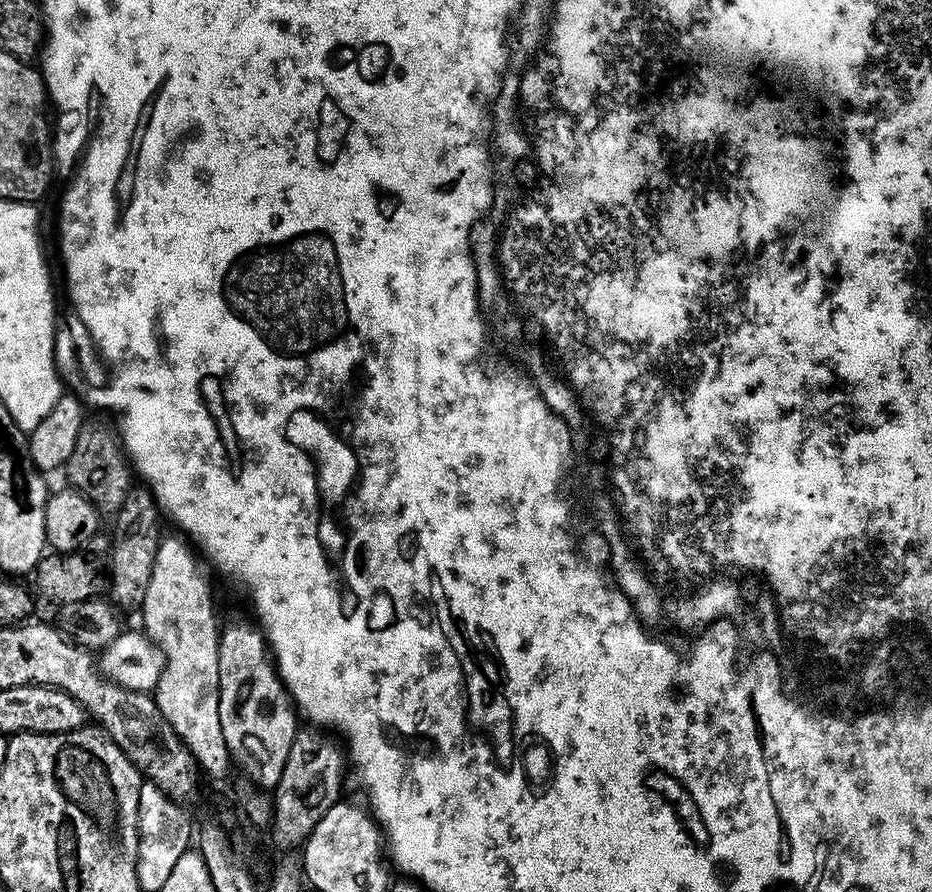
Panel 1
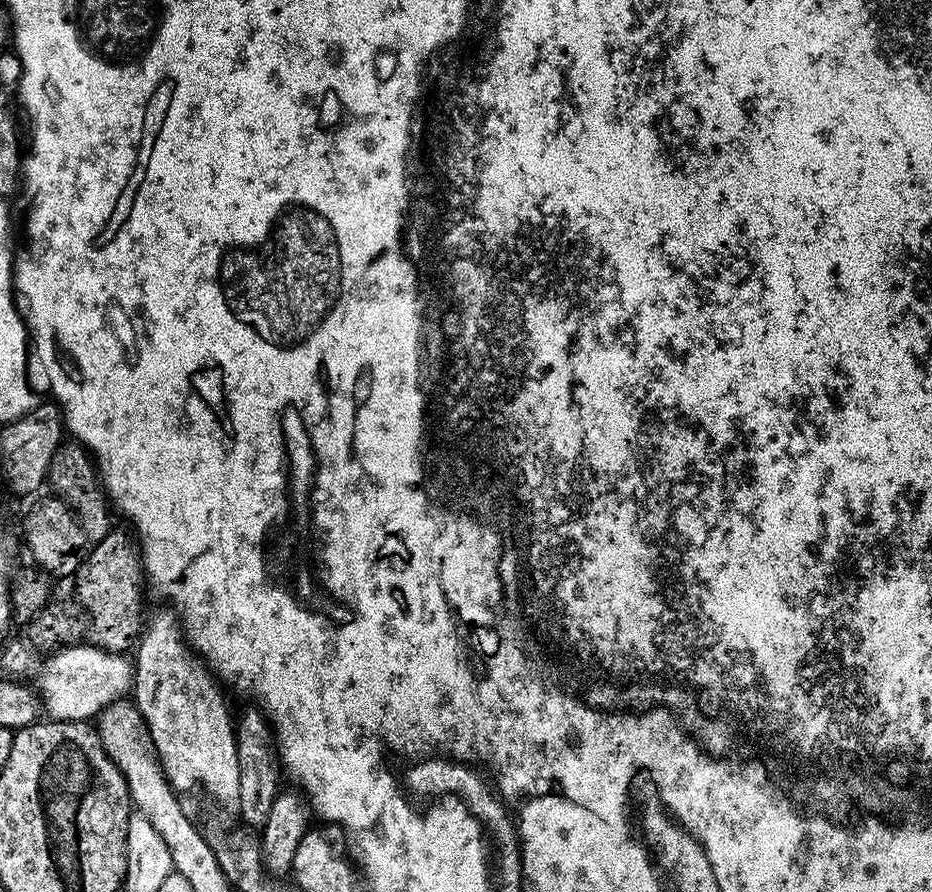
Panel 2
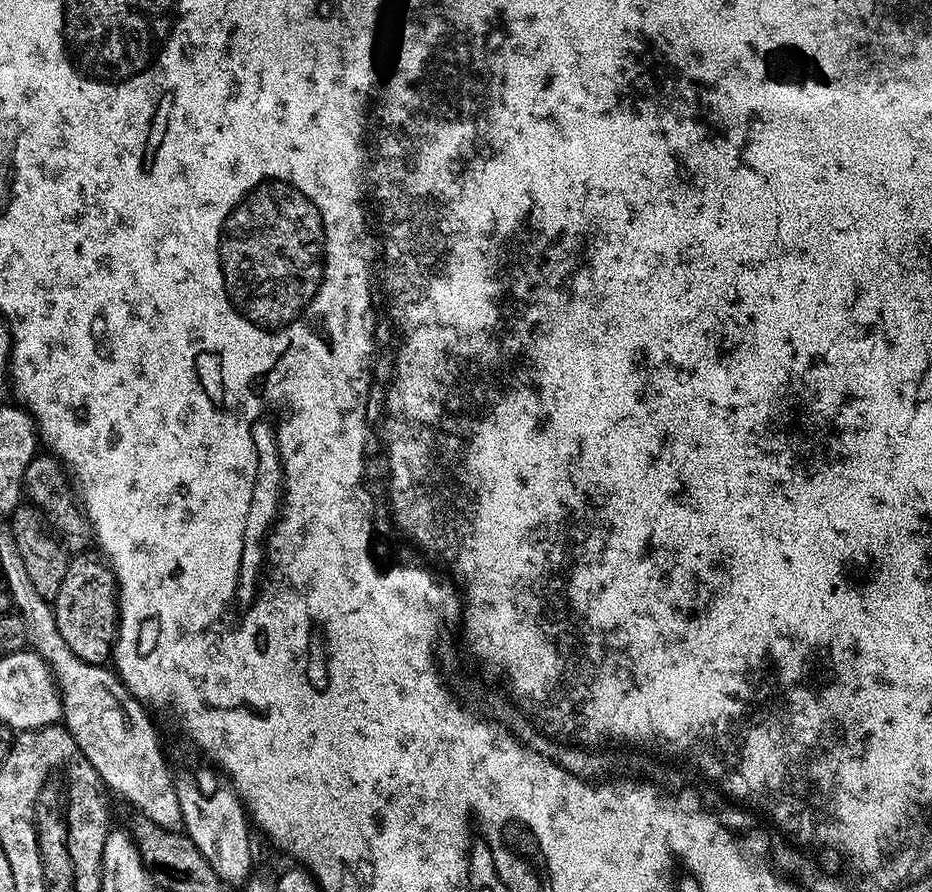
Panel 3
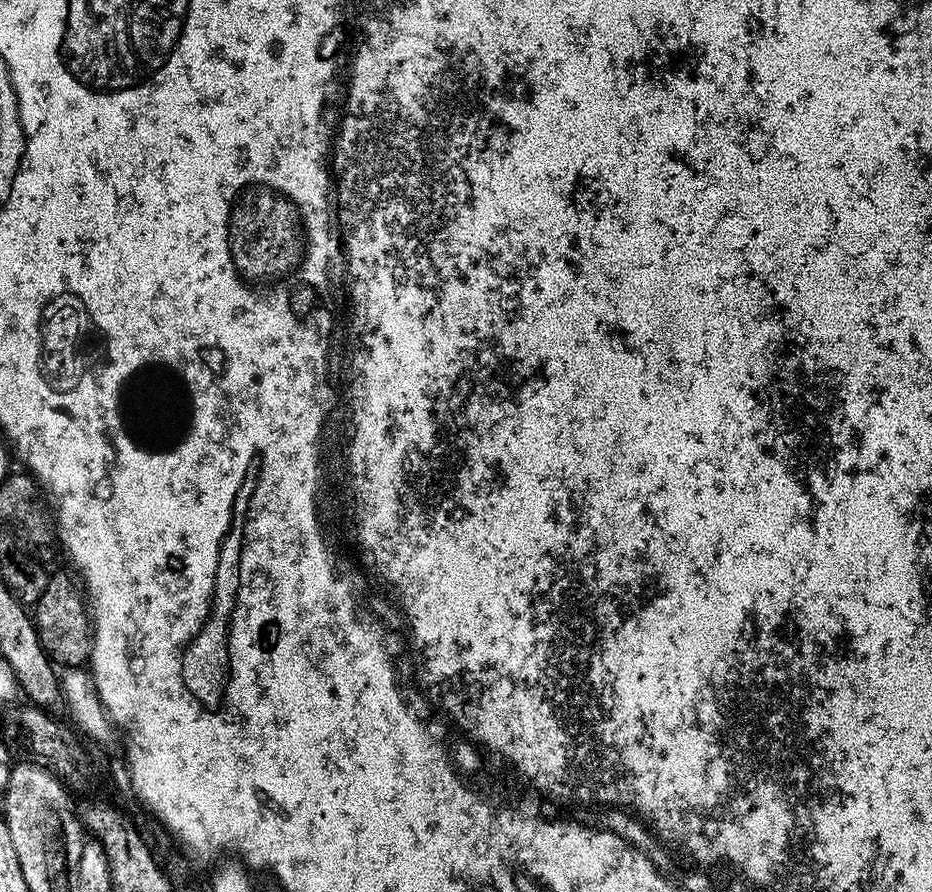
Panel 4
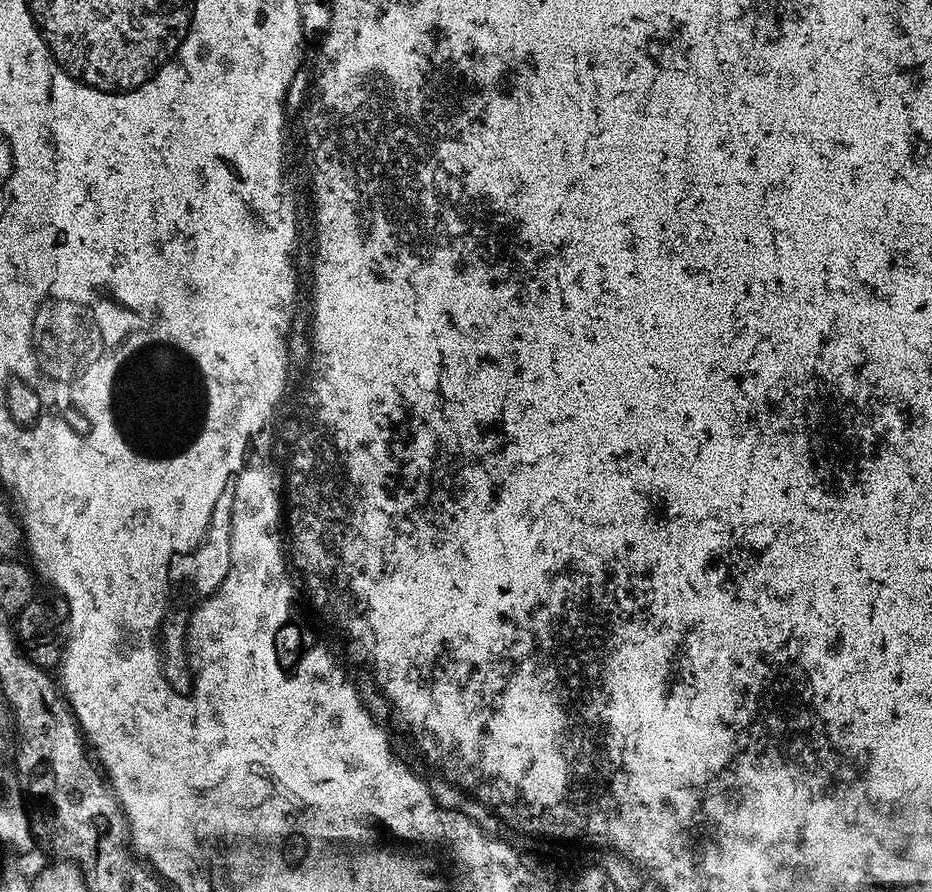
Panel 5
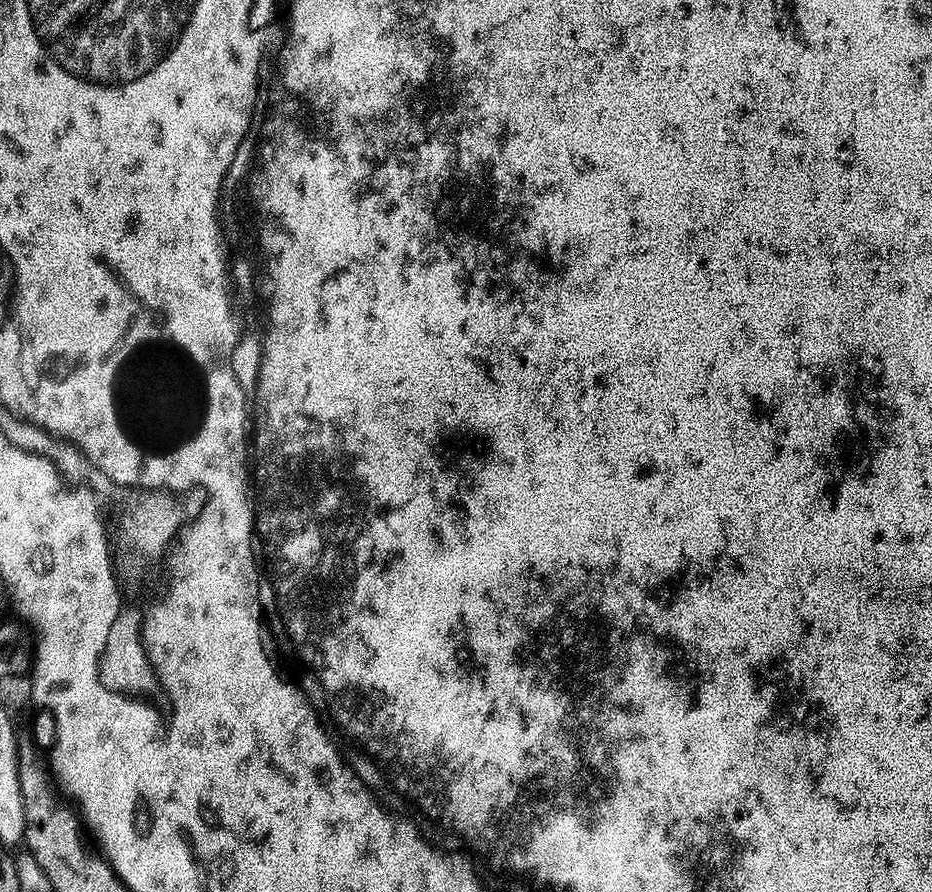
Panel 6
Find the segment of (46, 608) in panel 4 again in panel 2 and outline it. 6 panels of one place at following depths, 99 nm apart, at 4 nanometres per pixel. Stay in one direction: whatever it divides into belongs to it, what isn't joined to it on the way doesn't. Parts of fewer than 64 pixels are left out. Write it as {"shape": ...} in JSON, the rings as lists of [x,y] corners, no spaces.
{"shape":[[[113,530],[106,538],[95,541],[74,577],[77,600],[75,603],[89,620],[87,643],[107,652],[121,654],[131,653],[137,647],[146,625],[144,566],[140,563],[137,541],[129,536],[119,530]]]}

